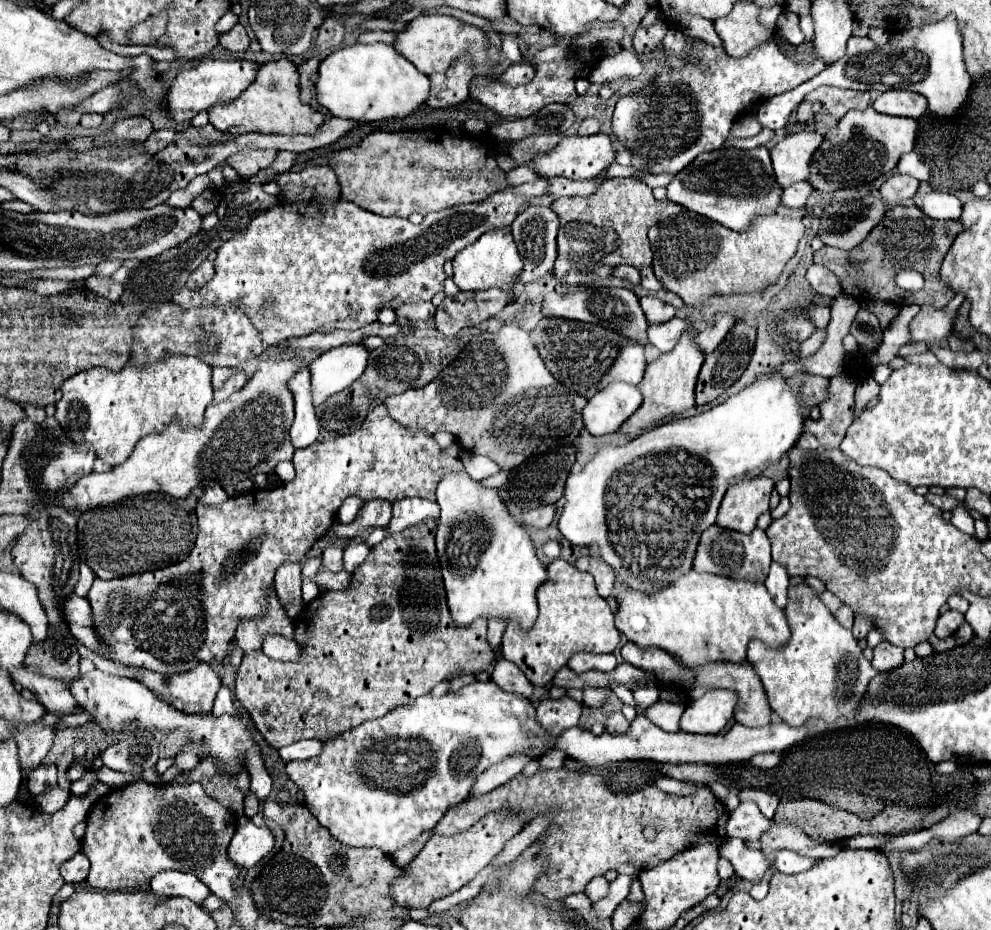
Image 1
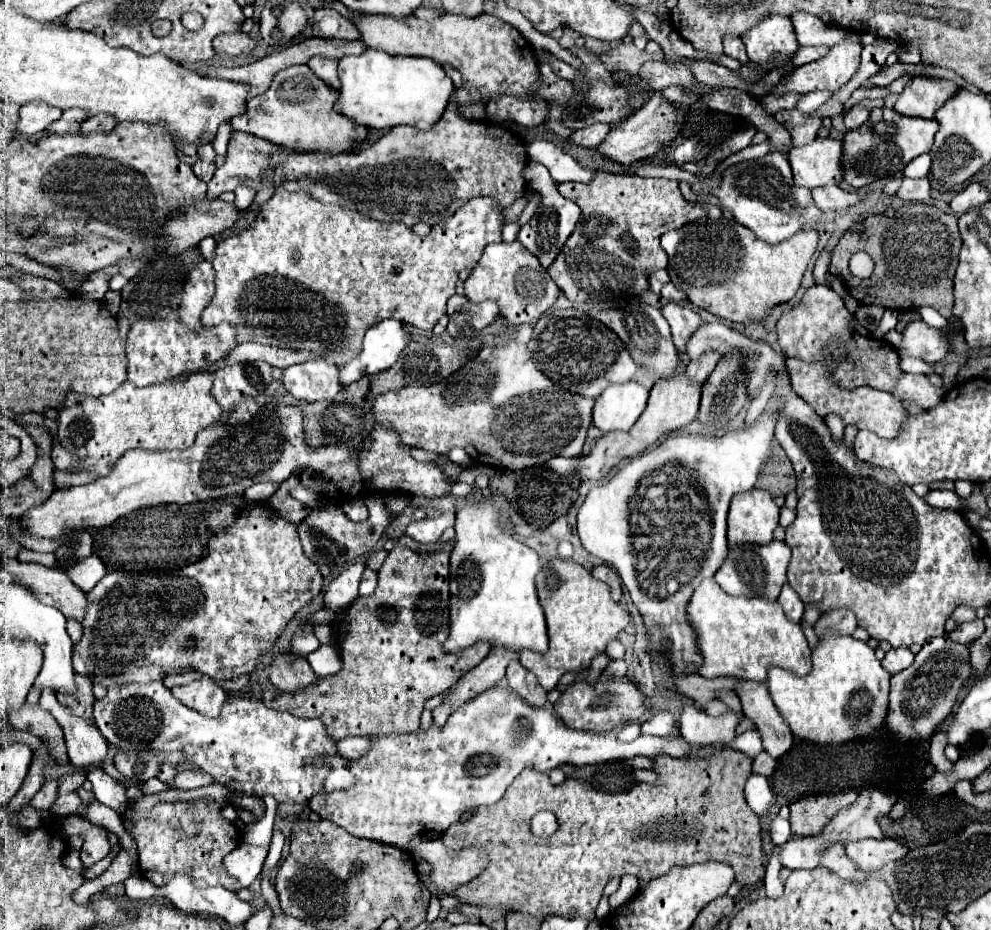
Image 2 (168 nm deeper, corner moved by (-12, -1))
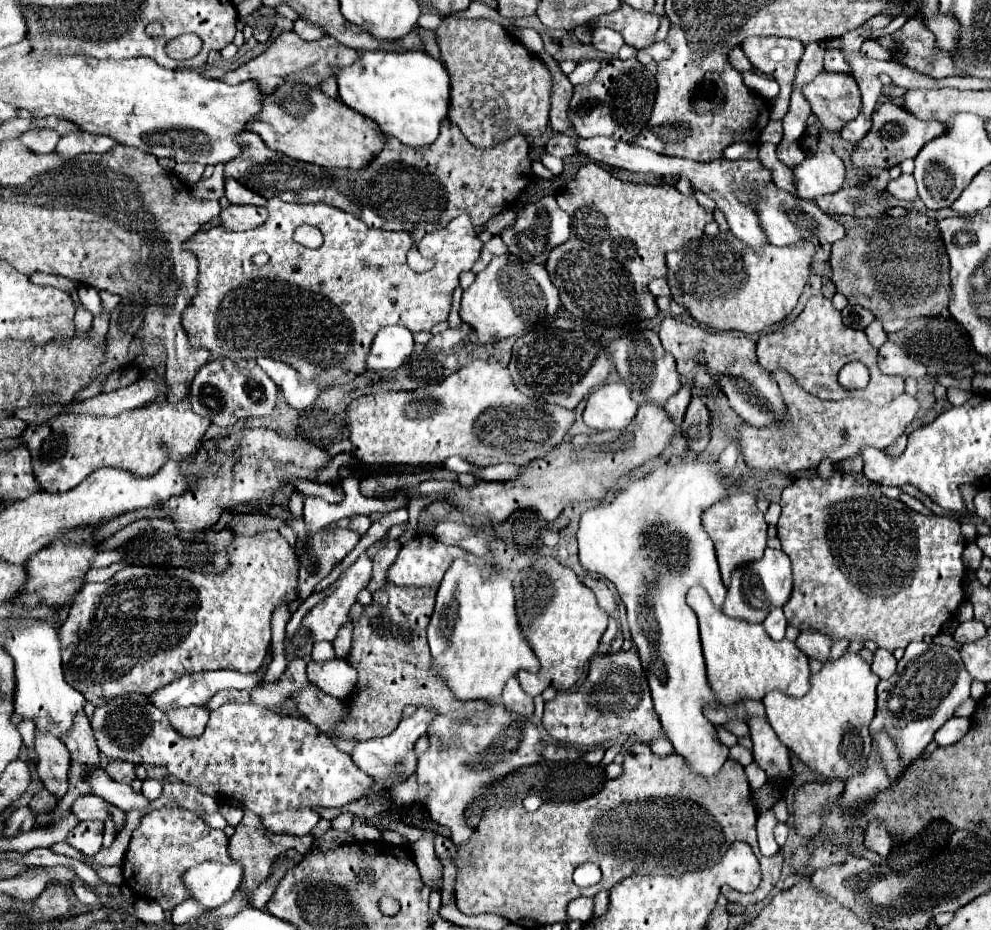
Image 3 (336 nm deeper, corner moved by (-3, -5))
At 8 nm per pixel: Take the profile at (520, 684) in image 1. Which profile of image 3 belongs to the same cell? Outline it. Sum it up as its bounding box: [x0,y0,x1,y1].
[503,677,533,717]

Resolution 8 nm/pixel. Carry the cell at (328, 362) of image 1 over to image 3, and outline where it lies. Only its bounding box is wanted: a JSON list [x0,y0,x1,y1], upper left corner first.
[367,325,413,369]

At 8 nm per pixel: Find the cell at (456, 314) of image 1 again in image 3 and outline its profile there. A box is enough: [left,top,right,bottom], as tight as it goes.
[425,323,471,349]

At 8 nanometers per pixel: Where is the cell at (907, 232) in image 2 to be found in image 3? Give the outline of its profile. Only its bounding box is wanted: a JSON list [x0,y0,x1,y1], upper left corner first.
[831,213,951,319]

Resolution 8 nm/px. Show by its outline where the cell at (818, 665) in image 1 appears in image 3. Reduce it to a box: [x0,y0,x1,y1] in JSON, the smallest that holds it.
[765,653,879,781]

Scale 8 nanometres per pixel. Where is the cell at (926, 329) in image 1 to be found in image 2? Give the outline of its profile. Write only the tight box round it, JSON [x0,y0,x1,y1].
[898,319,950,363]

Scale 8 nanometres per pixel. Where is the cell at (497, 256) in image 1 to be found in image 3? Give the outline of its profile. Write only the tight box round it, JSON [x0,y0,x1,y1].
[461,255,561,343]

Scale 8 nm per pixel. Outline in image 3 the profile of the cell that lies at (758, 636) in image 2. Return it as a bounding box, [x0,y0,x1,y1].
[687,587,809,705]

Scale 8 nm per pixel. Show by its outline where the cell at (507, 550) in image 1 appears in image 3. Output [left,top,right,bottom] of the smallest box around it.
[427,559,539,703]

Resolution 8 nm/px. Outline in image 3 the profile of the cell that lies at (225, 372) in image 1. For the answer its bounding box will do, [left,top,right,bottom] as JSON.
[189,359,279,427]

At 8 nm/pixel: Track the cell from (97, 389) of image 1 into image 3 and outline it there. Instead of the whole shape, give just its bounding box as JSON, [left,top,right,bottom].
[21,399,211,493]

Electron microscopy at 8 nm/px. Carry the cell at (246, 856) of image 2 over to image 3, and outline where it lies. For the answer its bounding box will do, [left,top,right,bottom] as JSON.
[183,863,243,909]

